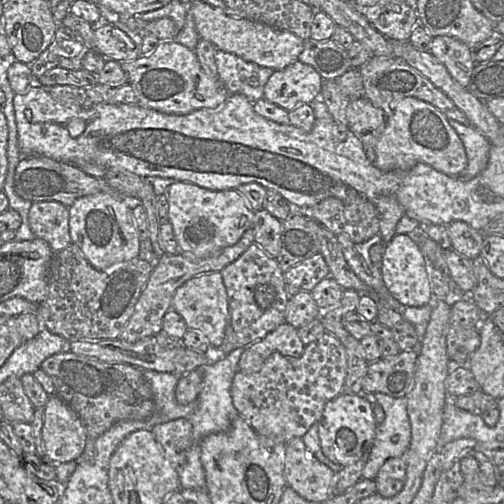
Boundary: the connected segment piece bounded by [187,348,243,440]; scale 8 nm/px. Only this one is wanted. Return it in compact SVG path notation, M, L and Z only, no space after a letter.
M237 348L225 357L213 364L207 363L201 368L202 385L201 391L196 399L198 407L187 418L192 426L194 437L201 440L205 436L213 433L226 431L232 421L239 416L239 412L233 405L231 397L231 386L235 374L239 371L239 360L243 352L243 348Z

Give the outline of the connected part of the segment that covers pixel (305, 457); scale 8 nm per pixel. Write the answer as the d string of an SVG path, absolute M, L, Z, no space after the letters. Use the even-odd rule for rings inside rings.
M301 438L286 442L285 481L302 498L316 503L329 499L336 492L337 474L317 460Z

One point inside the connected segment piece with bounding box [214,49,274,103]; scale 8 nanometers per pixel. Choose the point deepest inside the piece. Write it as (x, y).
(239, 76)

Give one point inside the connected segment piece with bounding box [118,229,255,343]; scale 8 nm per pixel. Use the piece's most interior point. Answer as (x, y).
(171, 271)

